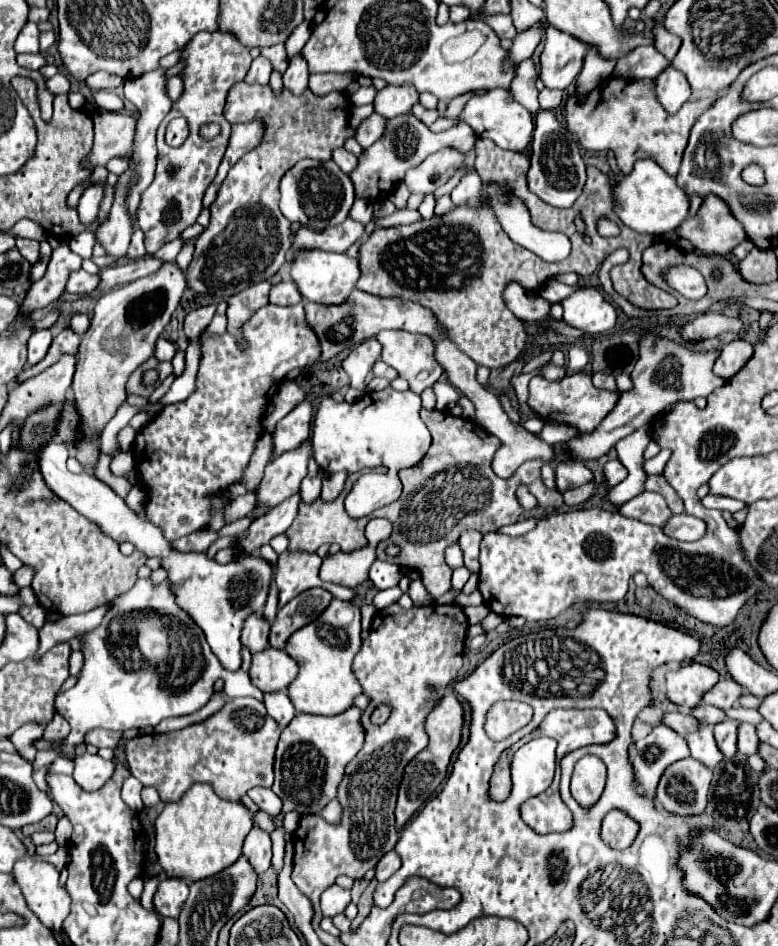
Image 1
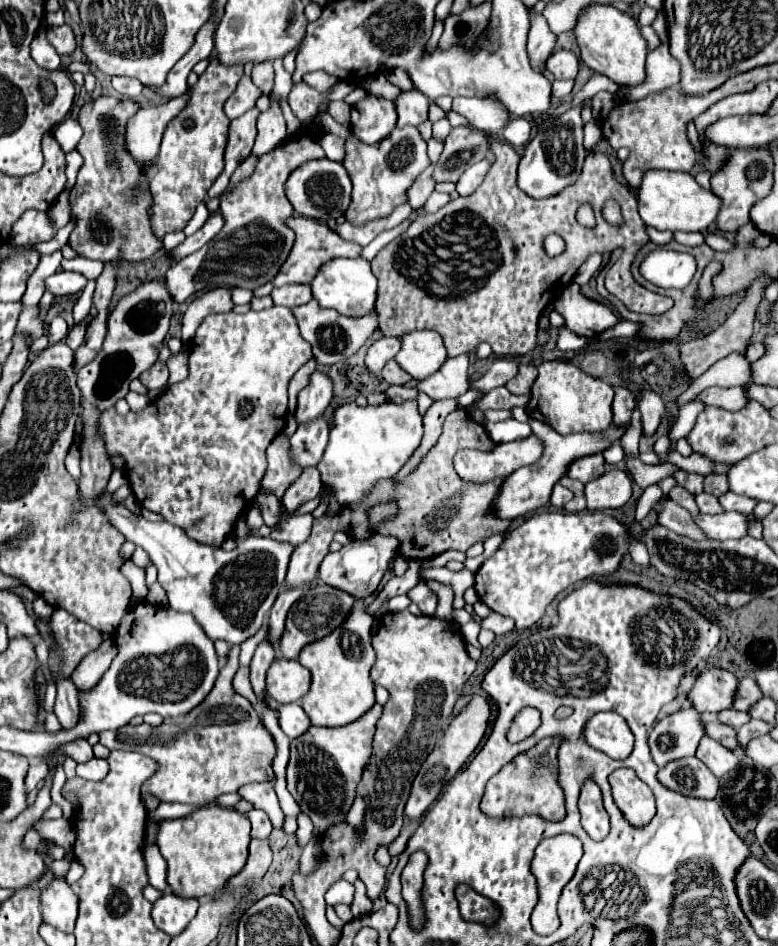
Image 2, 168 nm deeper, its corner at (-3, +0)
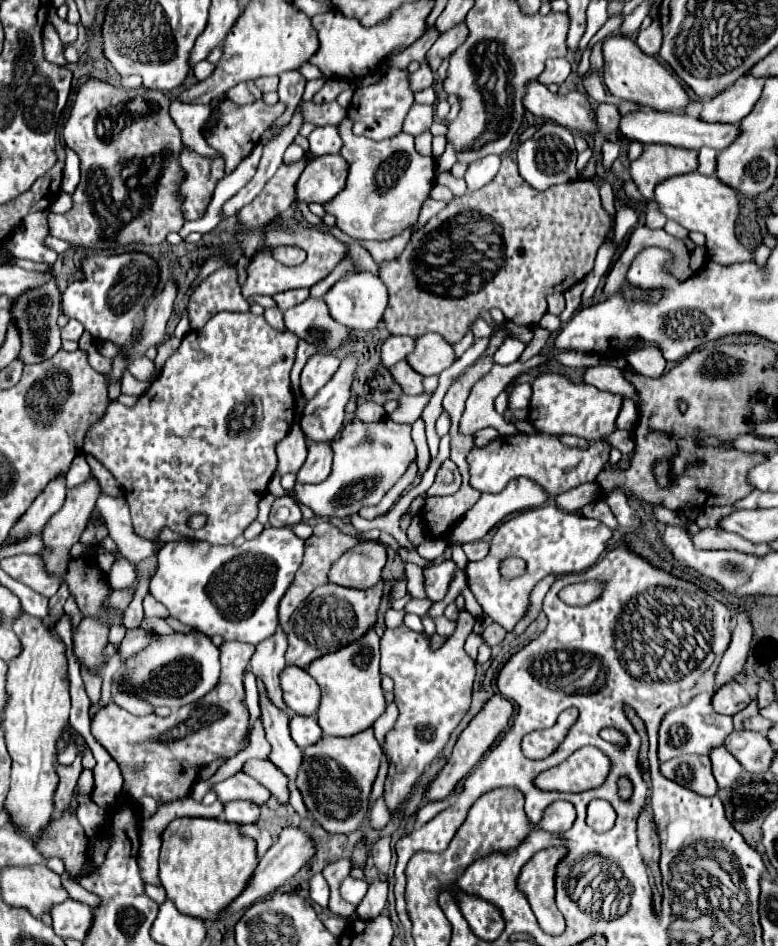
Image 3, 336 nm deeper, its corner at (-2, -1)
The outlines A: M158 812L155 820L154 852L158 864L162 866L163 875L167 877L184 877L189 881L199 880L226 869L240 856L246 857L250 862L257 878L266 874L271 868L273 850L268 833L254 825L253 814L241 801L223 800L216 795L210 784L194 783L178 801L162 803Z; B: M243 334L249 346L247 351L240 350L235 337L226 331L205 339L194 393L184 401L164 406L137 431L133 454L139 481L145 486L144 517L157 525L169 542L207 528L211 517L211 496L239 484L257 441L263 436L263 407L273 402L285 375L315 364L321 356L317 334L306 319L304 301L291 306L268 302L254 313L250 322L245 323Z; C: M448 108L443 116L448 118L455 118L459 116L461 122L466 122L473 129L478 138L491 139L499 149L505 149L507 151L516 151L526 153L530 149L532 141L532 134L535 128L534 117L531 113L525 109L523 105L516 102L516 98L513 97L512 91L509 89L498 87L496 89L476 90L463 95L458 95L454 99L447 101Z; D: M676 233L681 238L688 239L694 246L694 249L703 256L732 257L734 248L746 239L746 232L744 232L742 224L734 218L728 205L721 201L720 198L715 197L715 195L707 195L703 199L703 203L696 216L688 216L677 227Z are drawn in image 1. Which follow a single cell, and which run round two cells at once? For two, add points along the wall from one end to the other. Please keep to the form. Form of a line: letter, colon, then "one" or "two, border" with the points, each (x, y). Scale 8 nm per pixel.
A: two, border (255, 826), (245, 835), (242, 841), (241, 855)
B: one
C: two, border (487, 91), (481, 95), (472, 96), (462, 107), (459, 115)
D: one

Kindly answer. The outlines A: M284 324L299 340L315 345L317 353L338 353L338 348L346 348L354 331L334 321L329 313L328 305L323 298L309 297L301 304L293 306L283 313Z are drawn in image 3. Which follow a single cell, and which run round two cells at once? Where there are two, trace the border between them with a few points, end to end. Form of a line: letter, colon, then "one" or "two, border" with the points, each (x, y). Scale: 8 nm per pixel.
A: one

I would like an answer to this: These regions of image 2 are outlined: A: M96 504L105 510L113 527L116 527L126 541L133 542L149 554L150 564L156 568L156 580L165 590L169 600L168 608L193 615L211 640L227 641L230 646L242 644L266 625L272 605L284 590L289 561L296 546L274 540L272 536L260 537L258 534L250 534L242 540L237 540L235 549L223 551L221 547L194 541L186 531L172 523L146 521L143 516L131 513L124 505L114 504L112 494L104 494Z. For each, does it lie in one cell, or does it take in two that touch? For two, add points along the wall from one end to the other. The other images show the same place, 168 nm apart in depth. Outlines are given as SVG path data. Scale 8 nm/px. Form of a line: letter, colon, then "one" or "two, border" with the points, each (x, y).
A: one

